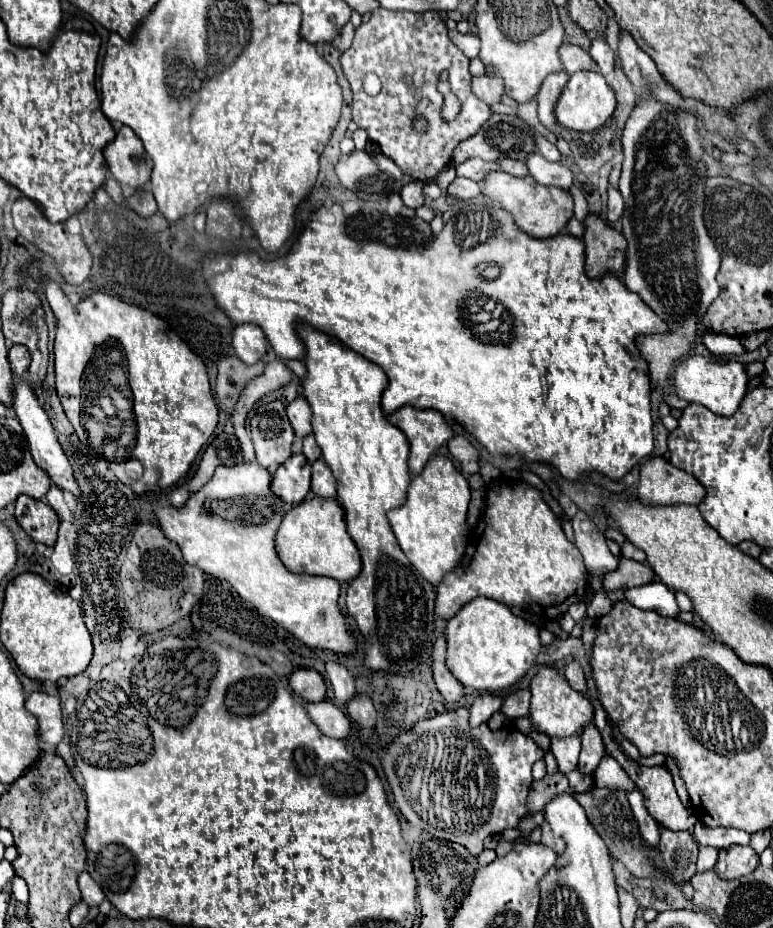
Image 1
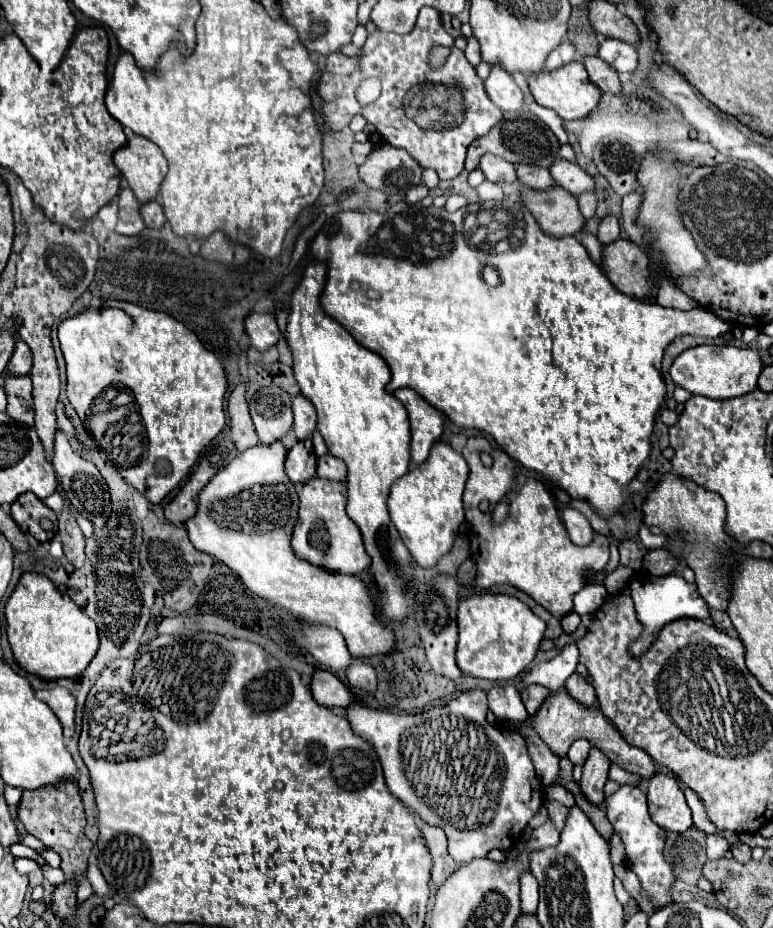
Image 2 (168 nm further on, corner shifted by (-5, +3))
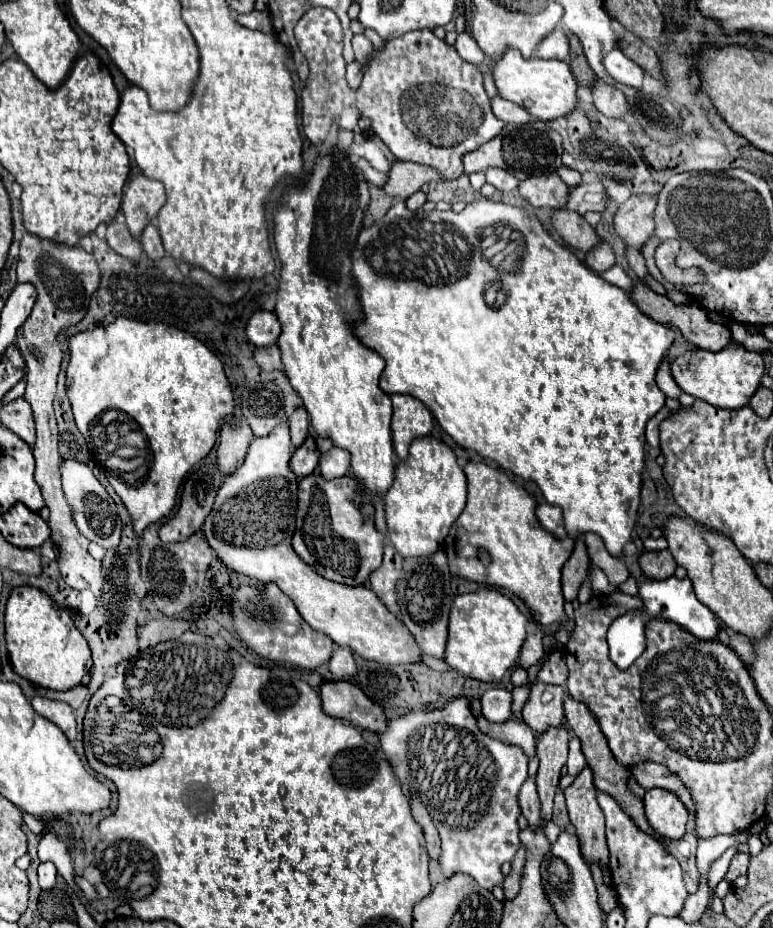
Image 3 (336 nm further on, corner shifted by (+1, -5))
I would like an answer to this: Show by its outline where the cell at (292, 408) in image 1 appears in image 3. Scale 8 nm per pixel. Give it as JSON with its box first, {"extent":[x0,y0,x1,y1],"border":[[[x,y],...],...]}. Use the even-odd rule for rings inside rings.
{"extent":[289,409,309,447],"border":[[[295,409],[289,415],[289,429],[291,429],[291,441],[295,447],[301,447],[305,437],[309,435],[309,415],[305,409]]]}

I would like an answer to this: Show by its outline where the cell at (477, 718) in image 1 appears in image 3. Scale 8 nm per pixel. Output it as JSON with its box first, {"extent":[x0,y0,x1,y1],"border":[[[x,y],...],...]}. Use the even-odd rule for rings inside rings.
{"extent":[481,687,511,723],"border":[[[505,687],[487,689],[481,695],[481,713],[491,723],[503,723],[511,719],[511,693]]]}

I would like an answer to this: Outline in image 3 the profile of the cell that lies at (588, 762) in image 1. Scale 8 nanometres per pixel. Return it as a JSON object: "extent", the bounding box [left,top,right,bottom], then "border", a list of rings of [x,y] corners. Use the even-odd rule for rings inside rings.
{"extent":[565,767,609,867],"border":[[[585,767],[579,777],[565,789],[569,807],[569,821],[581,841],[581,853],[587,863],[605,867],[609,863],[609,849],[605,837],[605,819],[597,805],[597,789],[593,785],[593,773]]]}

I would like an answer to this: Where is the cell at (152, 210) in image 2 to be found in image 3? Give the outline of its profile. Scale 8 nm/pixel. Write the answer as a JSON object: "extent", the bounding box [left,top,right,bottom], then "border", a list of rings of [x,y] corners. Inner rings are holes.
{"extent":[141,225,165,259],"border":[[[147,225],[143,235],[141,235],[141,247],[145,251],[147,257],[153,257],[153,259],[161,259],[165,255],[163,251],[163,243],[161,243],[161,237],[159,237],[159,231],[155,225]]]}

